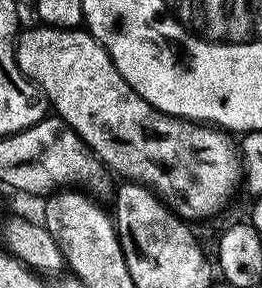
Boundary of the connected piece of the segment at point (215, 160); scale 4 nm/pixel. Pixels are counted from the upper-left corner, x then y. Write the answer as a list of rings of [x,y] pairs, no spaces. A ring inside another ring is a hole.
[[[34,24],[31,30],[23,29],[16,39],[16,53],[18,56],[18,66],[26,73],[26,77],[42,91],[47,103],[52,107],[53,113],[59,118],[63,118],[67,127],[73,130],[79,138],[82,139],[83,146],[87,146],[90,153],[102,163],[107,171],[115,170],[119,174],[119,179],[128,182],[139,182],[141,186],[152,187],[155,194],[183,220],[191,220],[190,218],[210,218],[213,214],[218,214],[230,201],[234,198],[238,186],[244,182],[244,163],[239,147],[236,145],[229,133],[221,128],[215,128],[209,124],[201,122],[187,122],[184,118],[173,118],[167,114],[162,114],[156,108],[152,108],[152,104],[148,104],[148,100],[144,100],[134,91],[128,84],[128,80],[124,80],[124,76],[120,76],[120,72],[116,68],[116,64],[112,64],[112,60],[108,56],[108,52],[97,40],[90,35],[85,29],[61,30],[55,26],[43,26]]]

